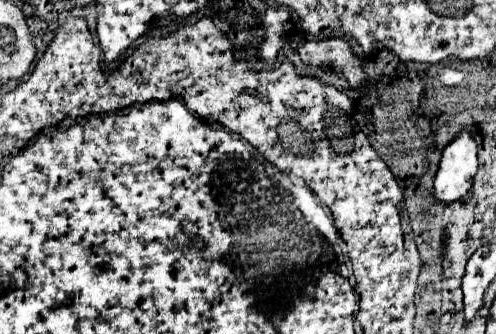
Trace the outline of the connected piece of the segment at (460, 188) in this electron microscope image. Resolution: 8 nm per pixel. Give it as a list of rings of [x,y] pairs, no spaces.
[[[461,132],[443,150],[433,184],[435,188],[433,196],[445,204],[463,198],[463,194],[469,192],[475,174],[477,174],[477,144],[467,132]]]

